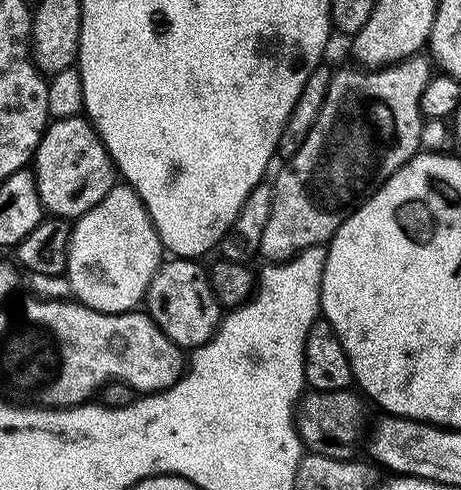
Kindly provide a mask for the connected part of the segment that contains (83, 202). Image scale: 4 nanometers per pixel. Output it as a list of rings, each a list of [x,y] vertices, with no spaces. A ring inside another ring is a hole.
[[[83,114],[52,119],[36,147],[34,174],[40,204],[49,216],[75,221],[98,205],[118,183],[116,164],[95,127]]]

